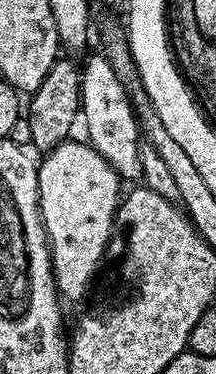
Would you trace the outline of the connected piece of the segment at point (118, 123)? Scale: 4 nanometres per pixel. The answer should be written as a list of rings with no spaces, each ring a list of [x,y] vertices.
[[[95,52],[87,63],[85,61],[82,63],[79,75],[79,104],[81,126],[87,129],[85,138],[89,145],[118,172],[120,179],[142,179],[141,152],[139,151],[141,131],[135,107],[131,105],[131,95],[127,93],[127,87],[121,84],[121,80],[117,80],[113,66],[101,52]]]

